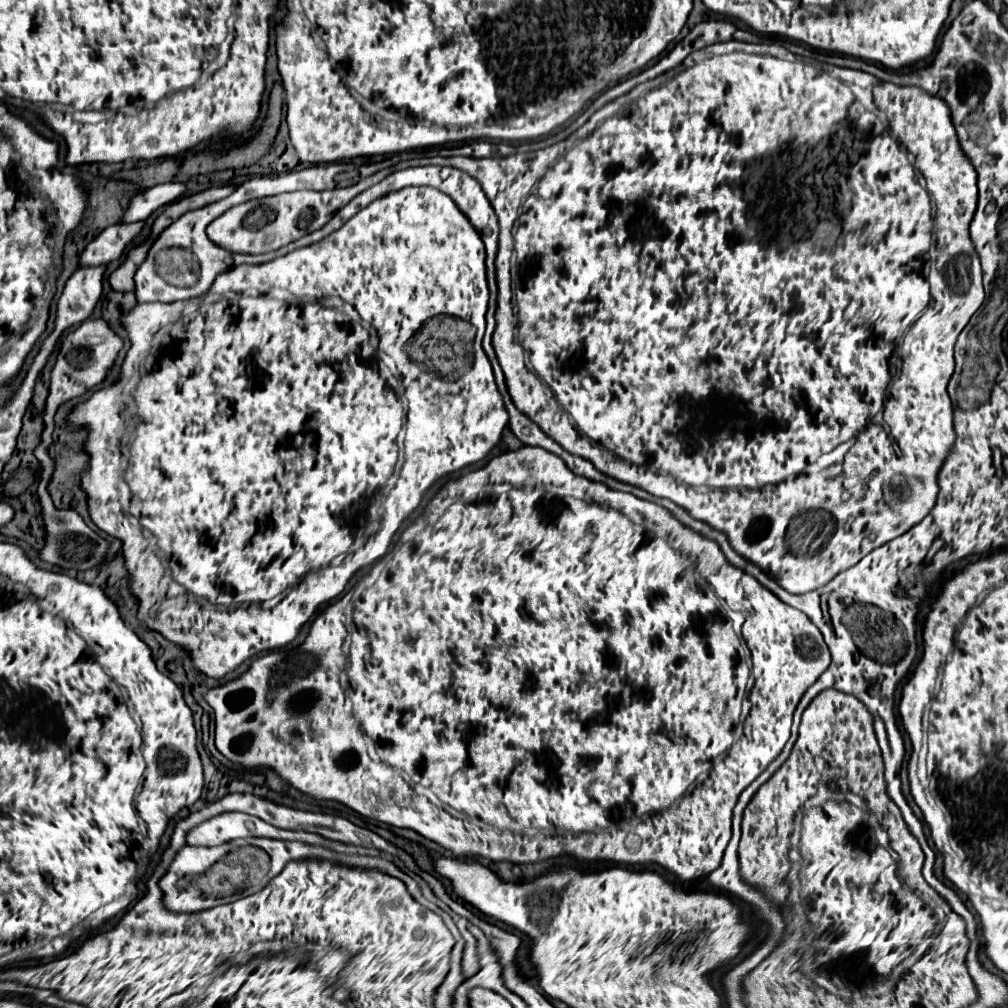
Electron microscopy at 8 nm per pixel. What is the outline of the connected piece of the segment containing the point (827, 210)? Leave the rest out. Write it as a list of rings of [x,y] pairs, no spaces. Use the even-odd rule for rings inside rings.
[[[727,41],[722,43],[722,54],[716,54],[716,56],[712,56],[712,58],[704,58],[704,60],[701,58],[700,62],[695,62],[698,53],[693,53],[695,54],[695,56],[693,56],[694,58],[688,56],[680,66],[665,74],[668,82],[664,82],[664,84],[658,86],[658,88],[652,88],[652,82],[632,88],[628,94],[624,94],[624,96],[612,100],[612,102],[606,104],[602,110],[598,110],[598,112],[596,112],[580,130],[576,130],[572,136],[568,136],[566,140],[562,140],[562,142],[558,142],[558,144],[554,144],[554,146],[548,146],[548,148],[542,148],[542,150],[536,150],[536,152],[526,152],[526,154],[521,154],[521,152],[508,154],[508,144],[501,143],[498,144],[499,157],[443,158],[437,156],[405,160],[400,162],[400,164],[396,164],[396,166],[392,166],[392,168],[380,170],[380,172],[376,172],[376,174],[372,174],[372,176],[360,180],[358,184],[346,186],[346,188],[322,190],[322,192],[316,192],[316,190],[302,190],[302,192],[300,192],[300,190],[298,190],[298,192],[284,192],[284,194],[278,194],[278,196],[266,196],[266,198],[248,200],[248,202],[244,202],[244,204],[240,204],[240,206],[230,208],[230,210],[224,212],[220,218],[216,218],[216,220],[206,228],[206,234],[208,234],[208,238],[210,238],[214,244],[218,244],[218,246],[224,248],[224,250],[242,252],[242,254],[266,254],[266,252],[274,252],[274,250],[278,250],[278,248],[282,248],[282,246],[286,246],[286,244],[290,244],[290,242],[294,242],[294,240],[306,236],[306,234],[310,234],[310,232],[316,232],[316,230],[322,228],[322,226],[342,208],[342,206],[346,206],[356,194],[360,194],[360,192],[364,192],[366,188],[378,184],[382,178],[386,178],[388,174],[392,174],[392,172],[396,172],[396,170],[417,166],[438,165],[452,166],[452,168],[458,168],[458,170],[470,174],[474,180],[480,182],[480,186],[482,186],[486,198],[490,200],[490,204],[492,204],[492,208],[496,210],[496,216],[498,216],[500,227],[498,238],[499,248],[495,260],[498,306],[495,313],[497,325],[492,336],[492,345],[505,375],[508,394],[512,396],[512,402],[516,404],[516,408],[518,408],[522,414],[526,414],[528,418],[532,418],[534,424],[538,424],[540,430],[542,430],[546,436],[550,436],[554,442],[558,442],[558,444],[560,444],[562,448],[566,448],[570,454],[580,456],[580,458],[592,462],[592,464],[596,466],[596,470],[600,470],[602,474],[612,476],[612,478],[616,478],[616,480],[620,480],[620,482],[638,486],[638,488],[642,488],[642,490],[646,490],[646,492],[650,492],[650,494],[654,494],[654,496],[670,498],[670,500],[676,502],[678,506],[686,508],[694,518],[704,520],[704,522],[710,522],[710,526],[714,526],[714,528],[726,532],[726,536],[728,536],[732,548],[734,548],[738,554],[742,554],[746,560],[750,560],[750,562],[756,564],[760,570],[764,570],[776,584],[780,584],[780,586],[782,586],[784,590],[788,590],[790,594],[804,594],[804,592],[810,592],[810,590],[816,590],[816,588],[828,584],[836,574],[840,574],[842,570],[848,570],[850,566],[858,564],[868,552],[872,552],[872,550],[876,550],[878,546],[882,546],[882,544],[886,544],[886,542],[890,542],[890,540],[902,536],[904,532],[908,532],[912,526],[916,526],[916,524],[932,510],[932,506],[934,506],[934,502],[936,502],[936,494],[938,494],[936,476],[938,476],[938,470],[940,470],[940,466],[942,466],[946,454],[950,452],[950,448],[952,448],[952,444],[954,444],[954,440],[956,440],[956,434],[954,434],[954,428],[952,428],[952,402],[950,402],[950,396],[948,396],[948,392],[946,392],[948,380],[952,378],[952,374],[954,374],[955,370],[954,347],[959,334],[968,324],[968,320],[972,318],[972,314],[974,314],[974,312],[982,306],[982,302],[984,302],[980,256],[976,254],[976,248],[972,246],[972,240],[970,240],[970,236],[968,236],[968,224],[972,224],[972,218],[974,218],[974,214],[976,214],[976,194],[978,194],[976,170],[974,170],[974,166],[970,164],[970,158],[964,154],[964,150],[962,150],[962,146],[960,146],[960,142],[958,142],[958,138],[956,138],[956,130],[954,130],[954,126],[952,126],[952,112],[948,110],[948,104],[946,104],[942,98],[930,96],[930,94],[926,94],[926,92],[920,90],[920,88],[914,88],[914,86],[902,88],[902,86],[896,86],[896,84],[890,84],[890,82],[881,82],[875,76],[861,70],[840,68],[831,64],[820,63],[820,61],[814,60],[814,58],[793,54],[779,44]],[[512,264],[516,264],[516,270],[514,270],[514,276],[512,276],[511,290],[510,277]],[[512,292],[514,292],[514,296],[516,296],[516,306],[518,306],[518,314],[516,314],[516,316],[513,313],[513,306],[510,305],[513,296]],[[900,338],[902,338],[902,344],[900,344],[900,346],[902,346],[902,356],[900,356],[902,366],[900,366],[900,370],[896,370],[896,374],[892,374],[894,362],[898,360],[898,352],[896,352],[896,350],[898,350]],[[880,410],[882,410],[882,424],[876,424],[876,422],[874,422],[870,428],[864,430],[864,434],[858,434],[858,432],[872,420],[872,416],[874,416],[876,412],[880,412]],[[856,434],[858,434],[856,444],[846,452],[846,458],[844,458],[842,464],[828,466],[828,468],[824,468],[824,470],[820,470],[820,472],[816,472],[816,474],[808,474],[808,470],[804,470],[808,464],[816,462],[822,454],[834,450],[838,444],[846,442],[848,438],[854,438]],[[720,488],[760,488],[760,490],[720,490]],[[824,532],[828,532],[828,536],[831,537],[827,542],[824,542],[822,549],[812,556],[804,556],[804,554],[808,552],[808,546],[812,544],[812,536],[822,536]],[[796,538],[800,538],[800,542],[804,540],[806,546],[796,546]]]

